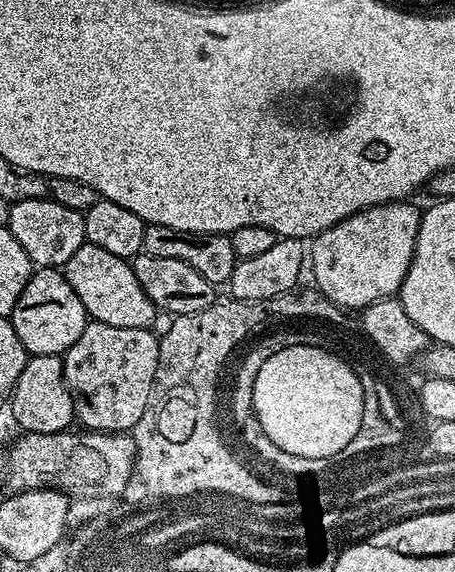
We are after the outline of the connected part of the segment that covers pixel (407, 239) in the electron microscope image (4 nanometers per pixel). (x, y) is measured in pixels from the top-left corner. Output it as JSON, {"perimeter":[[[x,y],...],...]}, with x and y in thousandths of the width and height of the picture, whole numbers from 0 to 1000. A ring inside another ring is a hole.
{"perimeter":[[[899,350],[855,351],[842,358],[793,365],[782,376],[721,397],[688,416],[677,435],[677,470],[679,476],[681,470],[690,476],[688,497],[699,510],[760,544],[793,544],[835,523],[866,519],[881,507],[888,481],[897,481],[927,388],[923,365],[901,357],[910,355]]]}

